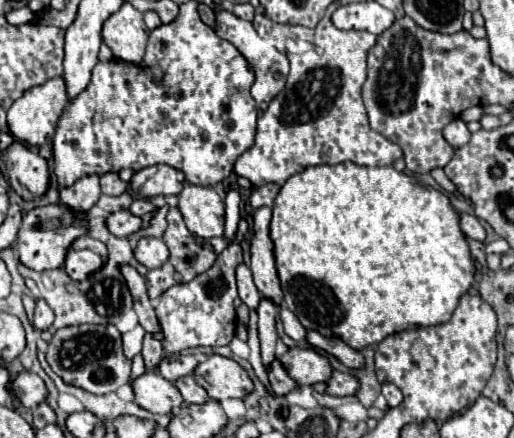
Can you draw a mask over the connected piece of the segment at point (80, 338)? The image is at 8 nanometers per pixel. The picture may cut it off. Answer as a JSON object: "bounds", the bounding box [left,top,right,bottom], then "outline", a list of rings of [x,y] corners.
{"bounds":[46,324,130,394],"outline":[[[82,324],[60,328],[48,342],[46,362],[70,386],[92,394],[108,394],[130,382],[130,360],[122,352],[120,332],[112,324]]]}

